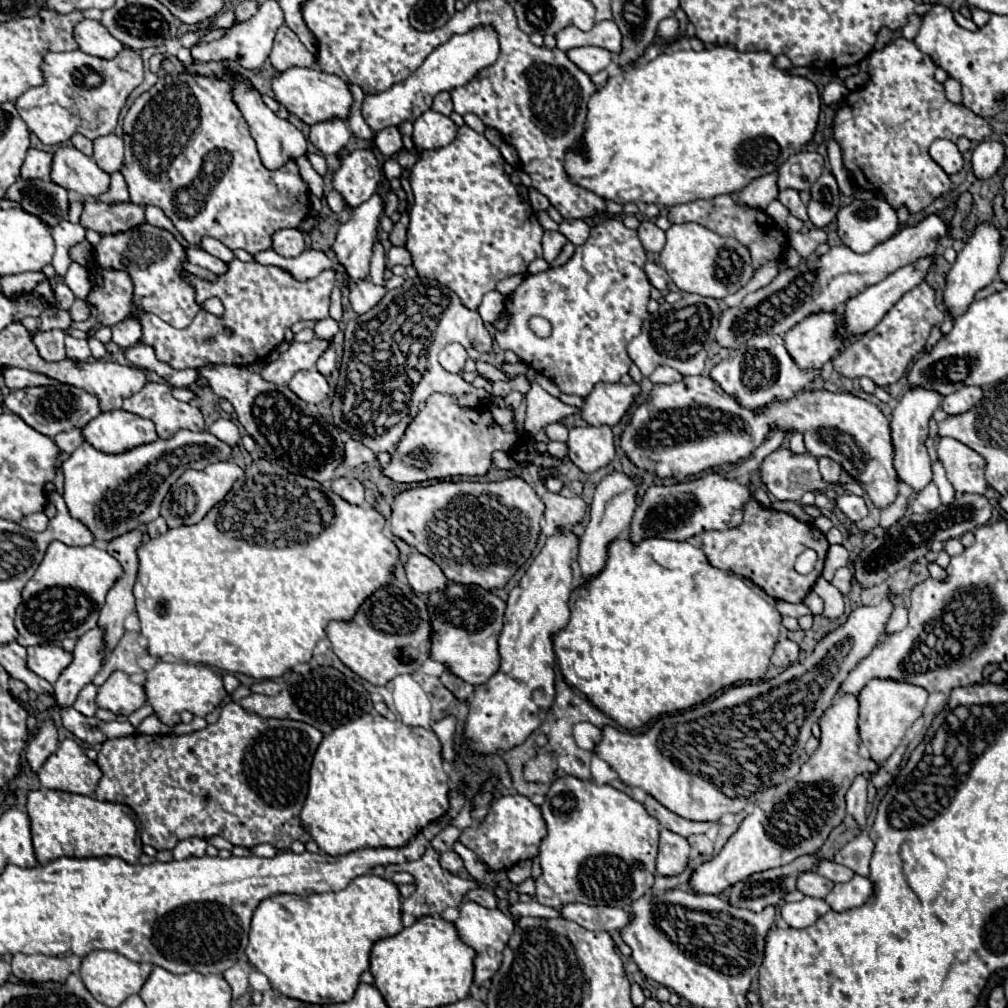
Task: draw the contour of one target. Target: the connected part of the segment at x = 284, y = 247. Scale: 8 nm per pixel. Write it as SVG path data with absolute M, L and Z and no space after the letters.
M278 229L272 235L272 249L282 257L298 257L304 251L304 239L298 229Z

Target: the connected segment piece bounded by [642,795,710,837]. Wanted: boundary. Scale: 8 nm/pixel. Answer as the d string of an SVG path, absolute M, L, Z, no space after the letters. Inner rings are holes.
M650 795L644 799L642 805L644 805L644 809L648 811L648 815L652 815L652 817L656 817L656 819L660 821L662 827L666 827L666 829L670 829L670 831L674 831L674 833L678 833L678 835L682 835L682 837L688 837L688 835L694 835L694 833L704 833L704 831L710 827L710 823L688 821L688 819L684 819L684 817L668 811L664 805L660 805L660 803L658 803L654 797L650 797Z

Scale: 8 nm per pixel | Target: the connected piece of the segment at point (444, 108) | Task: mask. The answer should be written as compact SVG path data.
M442 91L434 97L434 105L432 105L434 111L442 113L442 115L450 115L452 113L452 97L450 97L450 91Z

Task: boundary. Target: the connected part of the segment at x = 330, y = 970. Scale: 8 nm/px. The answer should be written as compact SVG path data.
M376 875L356 877L346 889L338 893L322 893L310 897L274 895L264 899L254 911L246 955L250 963L270 979L272 987L286 997L314 1005L346 1003L354 997L360 975L370 967L372 945L380 939L398 935L402 931L401 918L402 904L398 887L392 881Z

